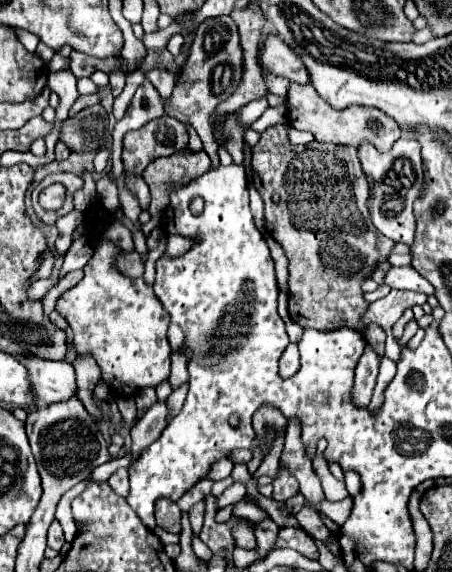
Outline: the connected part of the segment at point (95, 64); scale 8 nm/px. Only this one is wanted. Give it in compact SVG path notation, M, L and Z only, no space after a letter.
M70 53L70 71L80 79L80 77L90 77L94 71L104 71L110 73L116 65L124 69L124 59L96 59L88 57L84 53Z

